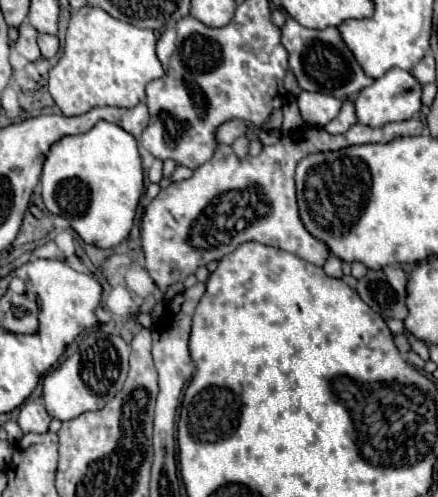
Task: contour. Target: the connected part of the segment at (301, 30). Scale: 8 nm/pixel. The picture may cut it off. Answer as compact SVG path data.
M290 17L286 19L286 25L282 27L282 45L286 47L290 55L290 71L294 73L300 89L304 91L328 93L342 101L342 99L354 97L360 89L372 85L374 81L362 71L352 51L344 45L338 27L308 29Z

